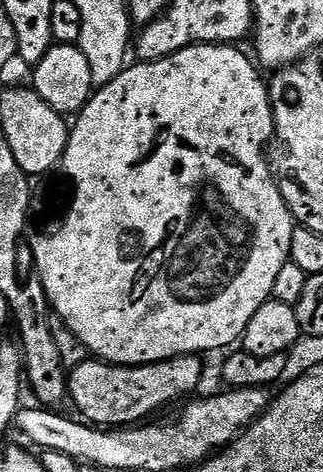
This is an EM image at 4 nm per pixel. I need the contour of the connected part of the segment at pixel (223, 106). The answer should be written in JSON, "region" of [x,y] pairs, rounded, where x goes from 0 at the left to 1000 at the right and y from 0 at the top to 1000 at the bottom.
{"region":[[[632,93],[632,95],[625,95],[625,97],[588,97],[588,100],[585,100],[585,102],[573,102],[573,104],[570,104],[570,106],[563,106],[563,108],[560,108],[560,110],[548,110],[548,112],[545,112],[545,114],[526,114],[526,119],[520,119],[520,121],[517,121],[517,123],[489,123],[489,127],[483,127],[483,129],[480,129],[480,131],[430,131],[430,133],[427,133],[427,136],[406,136],[406,138],[396,138],[396,140],[393,140],[393,142],[390,142],[390,144],[387,144],[387,146],[381,146],[381,148],[378,148],[378,150],[375,150],[375,155],[372,155],[372,157],[368,157],[368,159],[365,159],[365,161],[362,161],[362,163],[356,163],[356,165],[353,165],[353,169],[350,169],[350,172],[347,172],[347,174],[341,174],[341,176],[337,176],[337,178],[325,178],[325,180],[322,180],[322,182],[313,182],[313,184],[303,184],[303,189],[297,189],[297,191],[294,191],[294,193],[291,193],[291,197],[285,197],[285,203],[282,203],[282,208],[279,208],[279,210],[276,210],[276,212],[272,212],[272,216],[269,216],[269,218],[266,218],[266,220],[260,220],[260,222],[257,222],[257,231],[254,231],[254,233],[248,233],[248,235],[245,235],[245,239],[241,239],[241,244],[238,244],[238,248],[235,248],[235,250],[232,250],[232,252],[229,252],[229,258],[232,258],[232,256],[235,256],[235,258],[232,258],[232,267],[229,267],[229,258],[226,258],[226,265],[223,265],[223,267],[220,267],[220,269],[217,269],[217,275],[214,275],[214,282],[211,282],[211,288],[207,288],[207,311],[204,311],[204,314],[201,314],[201,322],[198,322],[198,324],[195,324],[195,341],[192,341],[192,345],[189,345],[189,362],[192,362],[192,360],[195,360],[195,369],[198,369],[198,373],[201,373],[201,375],[207,375],[207,386],[211,386],[211,394],[207,394],[207,396],[201,396],[201,398],[198,398],[198,403],[195,403],[195,405],[189,405],[189,407],[186,407],[186,411],[183,411],[183,430],[176,430],[176,432],[173,432],[173,436],[155,436],[155,432],[152,432],[152,430],[146,430],[146,428],[121,428],[121,424],[108,424],[108,426],[99,426],[99,432],[96,432],[96,453],[99,453],[99,456],[102,456],[102,458],[96,458],[96,460],[87,460],[87,464],[84,464],[84,483],[80,483],[80,489],[77,489],[77,513],[80,513],[80,519],[84,519],[84,513],[87,513],[87,517],[90,517],[90,519],[96,519],[96,538],[99,538],[99,542],[102,542],[102,544],[108,544],[108,564],[111,564],[111,568],[115,568],[115,570],[121,570],[121,589],[118,589],[118,595],[121,595],[121,597],[124,597],[124,600],[127,600],[127,604],[130,604],[130,606],[133,606],[133,608],[136,608],[136,610],[139,610],[139,619],[142,619],[142,621],[146,621],[146,633],[149,633],[149,636],[155,636],[155,640],[158,640],[158,655],[161,655],[161,659],[167,659],[167,663],[170,663],[170,665],[173,665],[173,667],[176,667],[176,674],[180,674],[180,680],[186,680],[186,682],[195,682],[195,684],[201,684],[201,689],[207,689],[207,693],[211,693],[211,695],[217,695],[217,697],[220,697],[220,699],[223,699],[223,701],[226,701],[226,706],[229,706],[229,708],[232,708],[232,710],[238,710],[238,712],[241,712],[241,714],[245,714],[245,718],[251,718],[251,720],[254,720],[254,722],[257,722],[257,727],[260,727],[260,729],[266,729],[266,731],[269,731],[269,739],[272,739],[272,744],[279,744],[279,748],[282,748],[282,750],[285,750],[285,752],[291,752],[291,756],[294,756],[294,758],[297,758],[297,761],[307,761],[307,763],[316,763],[316,765],[325,765],[325,767],[341,767],[341,769],[347,769],[347,771],[353,771],[353,773],[362,773],[362,775],[446,775],[446,773],[449,773],[449,771],[461,771],[461,769],[464,769],[464,767],[508,767],[508,765],[511,765],[511,763],[523,763],[523,761],[526,761],[526,758],[557,758],[557,754],[560,754],[560,752],[563,752],[563,750],[613,750],[613,752],[619,752],[619,754],[628,754],[628,752],[638,752],[638,748],[635,748],[635,746],[638,746],[638,742],[690,742],[690,739],[693,739],[693,742],[690,742],[690,744],[700,744],[700,742],[703,742],[703,739],[706,739],[706,737],[715,737],[715,735],[703,735],[703,737],[700,737],[700,733],[715,733],[715,731],[721,731],[721,729],[724,729],[724,725],[728,725],[728,731],[731,731],[731,727],[737,727],[737,725],[740,725],[740,722],[743,722],[743,718],[749,718],[749,712],[752,712],[752,706],[755,706],[755,703],[759,703],[759,695],[762,695],[762,693],[765,693],[765,689],[768,689],[768,686],[771,686],[771,678],[783,678],[783,669],[786,669],[786,665],[793,665],[793,663],[796,663],[796,653],[808,653],[808,644],[820,644],[820,642],[824,642],[824,640],[830,640],[830,638],[833,638],[833,633],[836,633],[836,631],[839,631],[839,629],[842,629],[842,625],[845,625],[845,600],[848,600],[848,597],[854,597],[854,593],[858,593],[858,585],[861,585],[861,581],[864,581],[864,578],[867,578],[867,576],[870,576],[870,568],[873,568],[873,566],[876,566],[876,561],[879,561],[879,559],[885,559],[885,557],[889,557],[889,555],[892,555],[892,553],[895,553],[895,549],[898,549],[898,542],[901,542],[901,511],[904,511],[904,508],[907,508],[907,492],[910,492],[910,489],[913,489],[913,483],[916,483],[916,477],[920,477],[920,472],[916,472],[916,468],[913,468],[913,464],[910,464],[910,462],[904,462],[904,460],[901,460],[901,443],[895,443],[895,439],[889,439],[889,434],[885,434],[885,432],[882,432],[882,424],[879,424],[879,422],[876,422],[876,409],[870,409],[870,405],[864,405],[864,388],[861,388],[861,383],[858,383],[858,369],[854,369],[854,362],[851,362],[851,369],[848,369],[848,364],[845,364],[845,362],[839,362],[839,352],[836,352],[836,347],[833,347],[833,345],[827,345],[827,335],[824,335],[824,331],[820,331],[820,328],[814,328],[814,316],[820,316],[820,314],[824,314],[824,309],[827,309],[827,299],[833,299],[833,297],[836,297],[836,299],[842,299],[842,294],[848,294],[848,292],[851,292],[851,248],[848,248],[848,246],[845,246],[845,229],[842,229],[842,227],[839,227],[839,193],[836,193],[836,189],[833,189],[833,182],[830,182],[830,176],[827,176],[827,174],[824,174],[824,172],[820,172],[820,165],[811,165],[811,161],[808,161],[808,159],[802,159],[802,157],[799,157],[799,153],[802,153],[802,155],[805,155],[805,150],[802,150],[802,148],[799,148],[799,146],[796,146],[796,140],[793,140],[793,133],[789,133],[789,131],[786,131],[786,129],[780,129],[780,125],[777,125],[777,123],[774,123],[774,121],[768,121],[768,123],[771,123],[771,125],[765,125],[765,123],[762,123],[762,119],[759,119],[759,117],[752,117],[752,114],[749,114],[749,110],[746,110],[746,108],[740,108],[740,102],[731,102],[731,100],[728,100],[728,97],[724,97],[724,95],[715,95],[715,93]]]}

